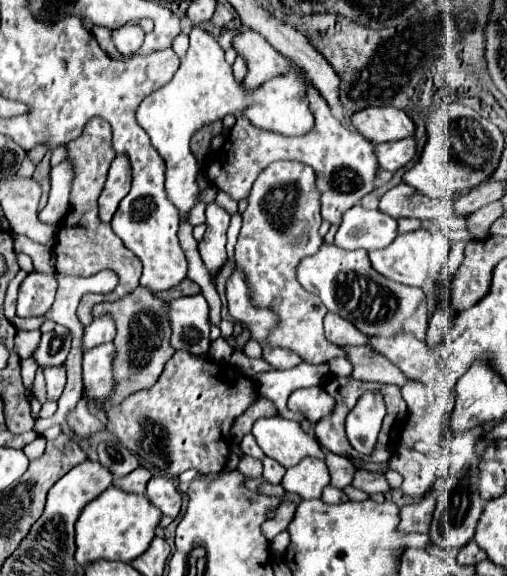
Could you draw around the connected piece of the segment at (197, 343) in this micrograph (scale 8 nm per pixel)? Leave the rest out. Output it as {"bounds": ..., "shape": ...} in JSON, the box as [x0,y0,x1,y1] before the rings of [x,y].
{"bounds":[169,295,209,355],"shape":[[[203,295],[169,301],[171,345],[175,351],[201,355],[209,351],[209,305]]]}

